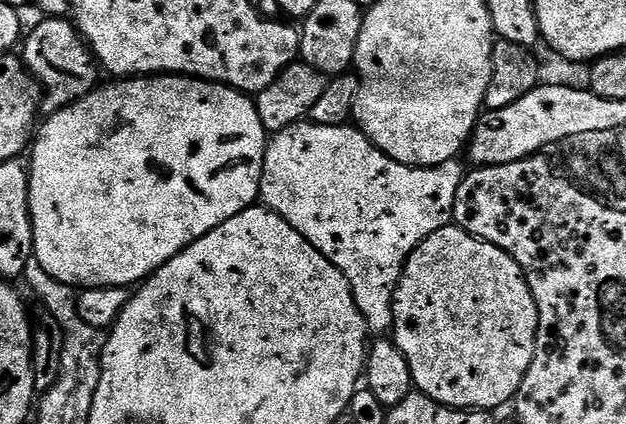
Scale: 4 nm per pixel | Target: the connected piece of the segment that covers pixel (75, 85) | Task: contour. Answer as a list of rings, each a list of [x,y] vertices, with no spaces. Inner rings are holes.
[[[46,16],[30,33],[28,30],[24,45],[25,66],[43,90],[40,108],[42,114],[57,113],[98,88],[99,62],[72,20]]]

